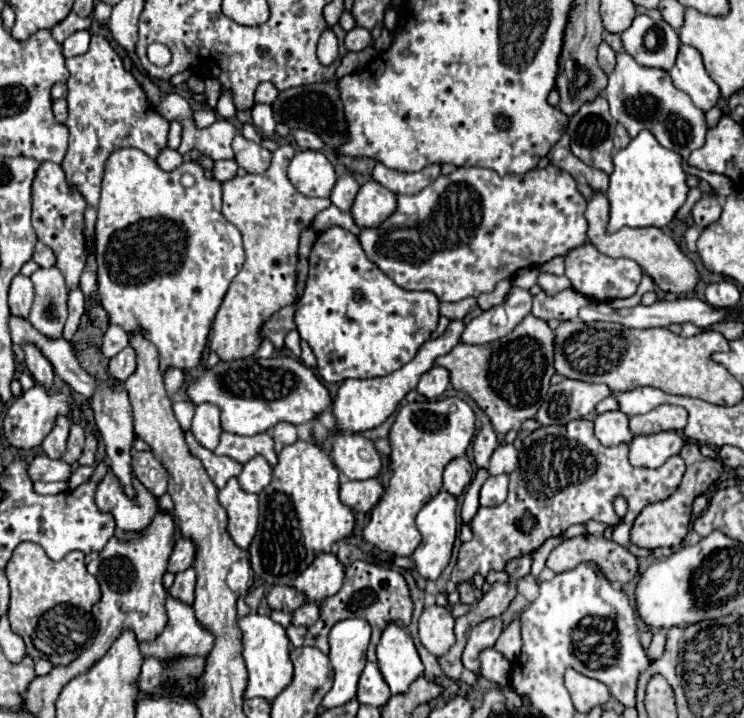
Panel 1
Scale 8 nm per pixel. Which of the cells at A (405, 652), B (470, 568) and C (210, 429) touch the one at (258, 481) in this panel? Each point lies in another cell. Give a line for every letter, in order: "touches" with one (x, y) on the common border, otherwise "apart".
A: apart
B: apart
C: apart

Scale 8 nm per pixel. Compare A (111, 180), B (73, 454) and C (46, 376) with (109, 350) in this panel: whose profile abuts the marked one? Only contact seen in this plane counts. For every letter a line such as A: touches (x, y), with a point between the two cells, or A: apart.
A: touches (120, 327)
B: apart
C: apart

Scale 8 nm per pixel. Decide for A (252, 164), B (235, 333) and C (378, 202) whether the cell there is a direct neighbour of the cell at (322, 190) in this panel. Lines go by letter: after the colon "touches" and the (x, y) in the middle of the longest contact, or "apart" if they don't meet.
A: apart
B: touches (295, 187)
C: apart

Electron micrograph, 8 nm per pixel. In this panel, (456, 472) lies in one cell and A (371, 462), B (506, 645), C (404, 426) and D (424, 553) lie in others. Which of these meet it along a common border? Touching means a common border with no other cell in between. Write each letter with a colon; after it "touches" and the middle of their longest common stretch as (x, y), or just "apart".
A: apart
B: apart
C: touches (446, 465)
D: touches (449, 493)

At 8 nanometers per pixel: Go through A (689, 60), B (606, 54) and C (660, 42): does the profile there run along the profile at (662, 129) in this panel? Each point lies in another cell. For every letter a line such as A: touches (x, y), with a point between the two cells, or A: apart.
A: touches (685, 92)
B: touches (615, 64)
C: touches (642, 65)

